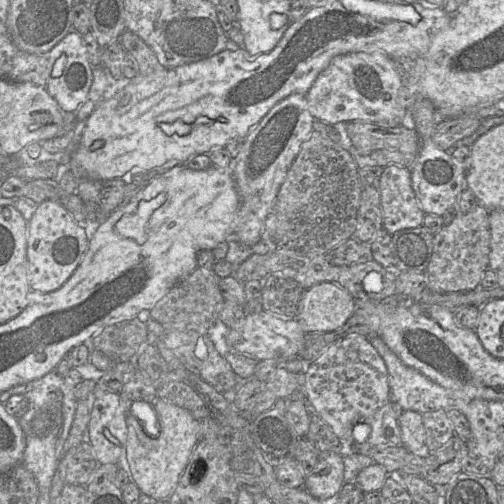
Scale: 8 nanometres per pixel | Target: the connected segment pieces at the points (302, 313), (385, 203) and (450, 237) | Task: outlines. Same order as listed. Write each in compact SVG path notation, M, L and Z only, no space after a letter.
M322 282L305 290L296 319L304 331L332 332L340 329L357 308L357 302L343 287Z
M398 165L384 167L378 190L383 229L389 234L423 224L425 213L412 188L410 168Z
M481 204L468 213L457 214L449 225L443 226L433 236L433 252L426 269L429 291L454 293L471 291L480 287L484 273L489 269L490 238L489 211Z

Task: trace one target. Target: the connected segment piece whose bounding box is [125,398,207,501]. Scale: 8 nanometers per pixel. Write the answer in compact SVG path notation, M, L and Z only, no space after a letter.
M157 398L151 405L160 428L157 437L146 435L140 420L130 414L127 417L127 440L125 455L133 477L141 493L156 501L168 500L174 493L189 458L205 433L206 423L195 419L192 414L164 399Z

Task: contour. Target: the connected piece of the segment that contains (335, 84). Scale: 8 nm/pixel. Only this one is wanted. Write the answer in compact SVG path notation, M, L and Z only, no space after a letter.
M382 53L336 56L316 78L306 98L314 119L330 126L347 122L400 126L410 105L409 91L403 86L390 57Z

